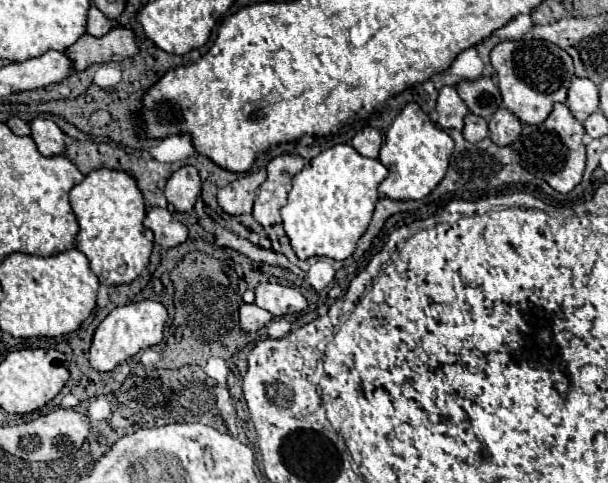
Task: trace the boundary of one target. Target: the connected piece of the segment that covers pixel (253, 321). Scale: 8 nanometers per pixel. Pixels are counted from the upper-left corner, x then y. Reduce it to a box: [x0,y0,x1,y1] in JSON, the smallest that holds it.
[240,305,272,331]

